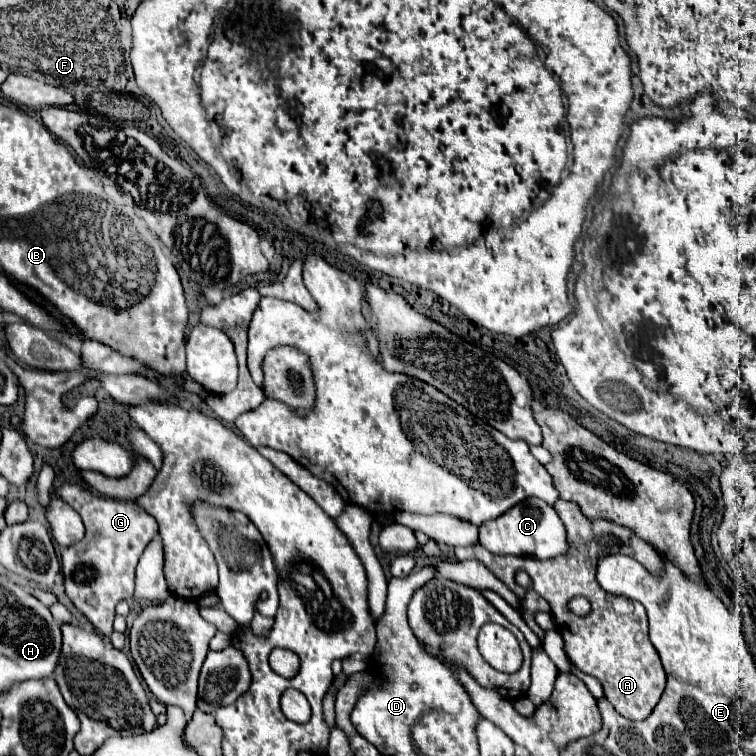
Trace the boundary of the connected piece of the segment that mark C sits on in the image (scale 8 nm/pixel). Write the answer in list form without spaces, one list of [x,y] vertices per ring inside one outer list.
[[[528,498],[496,520],[488,520],[480,526],[480,544],[492,554],[514,554],[514,556],[534,556],[534,558],[556,558],[570,550],[566,528],[550,504],[540,498]]]

